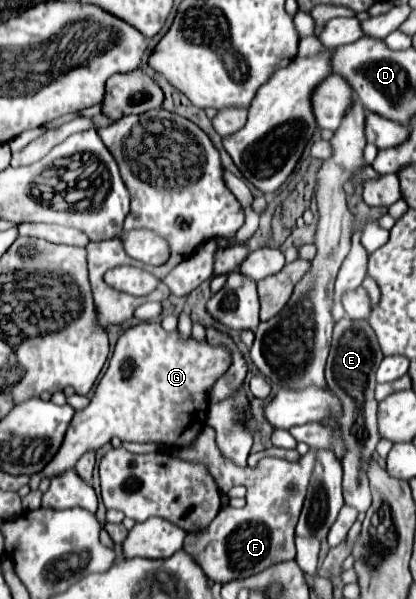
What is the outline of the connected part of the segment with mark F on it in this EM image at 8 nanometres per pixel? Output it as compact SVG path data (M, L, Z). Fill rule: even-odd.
M204 427L198 439L190 447L170 447L168 451L180 459L204 463L222 491L232 489L232 485L244 485L248 489L246 505L242 509L234 509L230 505L222 507L220 515L214 519L214 523L210 523L210 527L202 529L200 533L190 533L184 539L184 551L192 555L194 561L198 561L198 565L212 581L228 583L234 579L246 579L276 563L290 561L296 557L294 529L298 523L298 515L302 511L302 503L306 499L310 475L314 471L316 463L314 449L310 449L306 455L300 457L300 461L294 463L264 457L260 459L256 469L250 467L240 469L232 461L220 455L214 443L214 429ZM290 483L296 485L294 493L288 491Z

